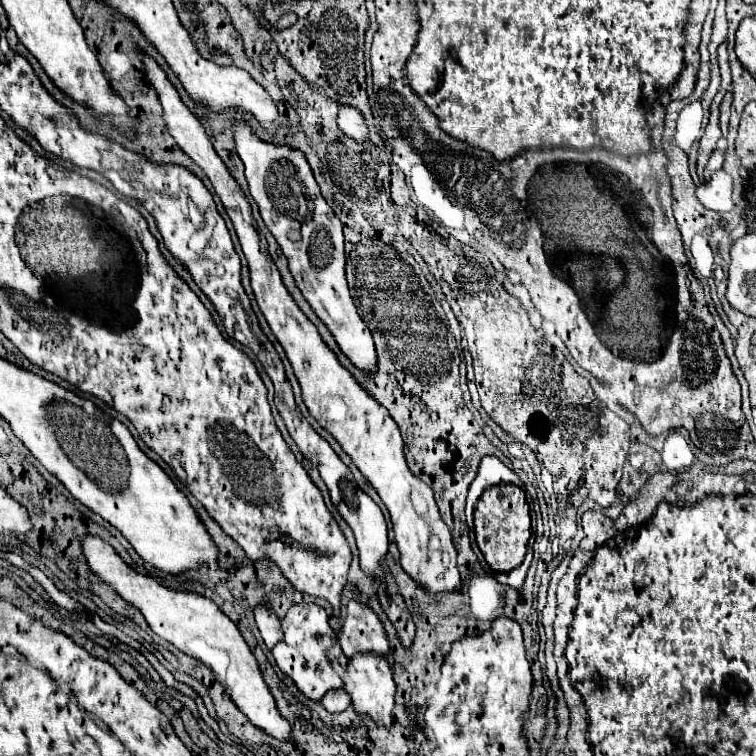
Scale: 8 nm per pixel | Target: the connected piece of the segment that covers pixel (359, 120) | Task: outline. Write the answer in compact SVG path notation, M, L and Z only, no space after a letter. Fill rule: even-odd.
M352 106L340 108L338 112L338 128L356 142L368 140L368 126L364 122L364 116L358 110L352 110Z

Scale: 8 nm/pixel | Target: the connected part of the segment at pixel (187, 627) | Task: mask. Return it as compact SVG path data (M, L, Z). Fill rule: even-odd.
M86 536L84 540L84 556L90 566L90 570L108 586L112 586L128 604L136 606L148 626L164 640L172 642L178 650L182 648L184 654L200 660L204 666L208 666L216 680L224 686L226 694L232 698L236 708L260 730L264 730L268 736L282 740L282 742L292 742L290 734L290 724L284 720L276 708L274 696L270 694L262 672L258 668L258 662L242 638L240 630L236 624L208 598L194 594L194 592L178 592L172 588L166 588L158 584L154 578L144 576L136 570L132 570L118 554L116 550L106 544L100 538L90 538Z

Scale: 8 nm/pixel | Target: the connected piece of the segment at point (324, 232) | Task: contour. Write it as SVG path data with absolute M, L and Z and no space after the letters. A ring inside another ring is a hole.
M238 120L234 126L234 138L238 156L246 166L250 194L260 208L266 228L272 232L282 254L286 256L296 286L318 318L326 324L342 354L346 354L346 358L364 374L374 374L378 370L374 340L356 312L344 276L342 224L322 198L304 154L300 150L262 142L242 120Z

